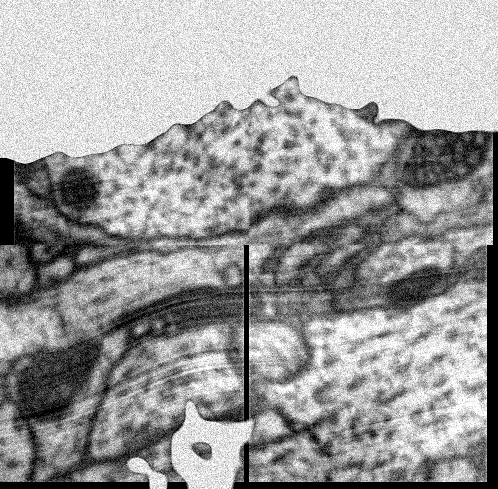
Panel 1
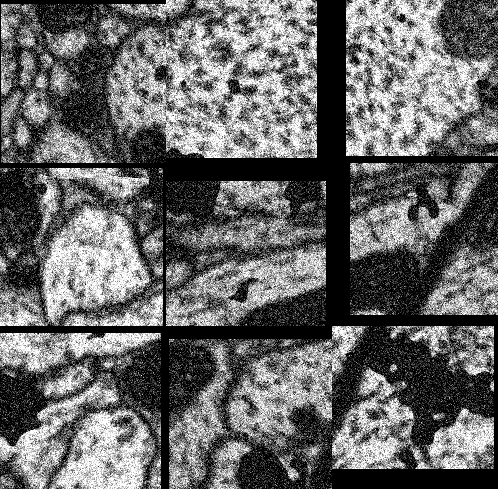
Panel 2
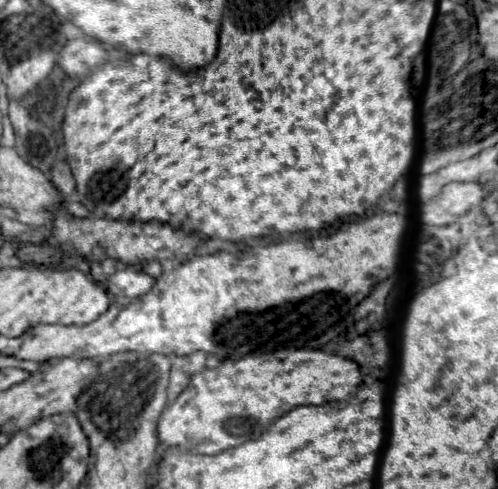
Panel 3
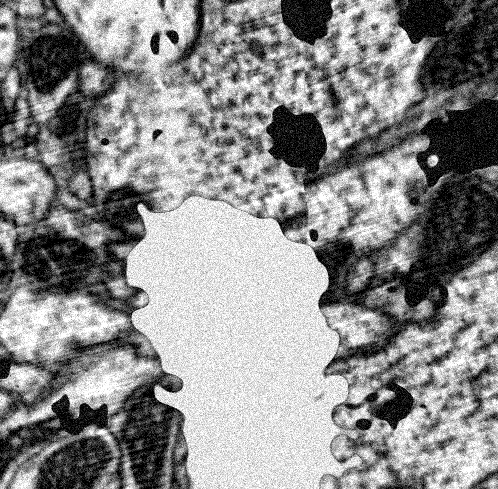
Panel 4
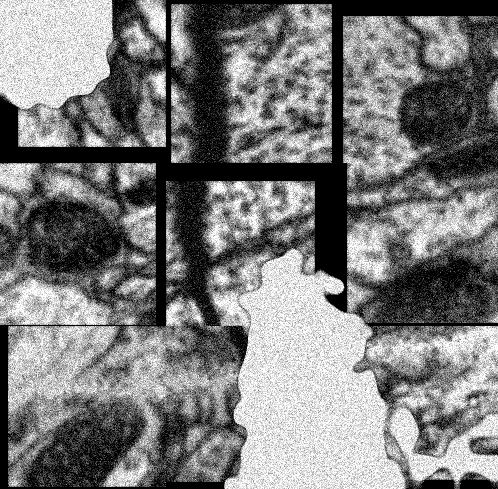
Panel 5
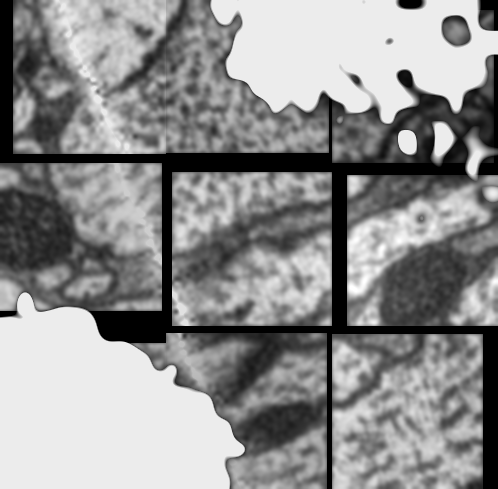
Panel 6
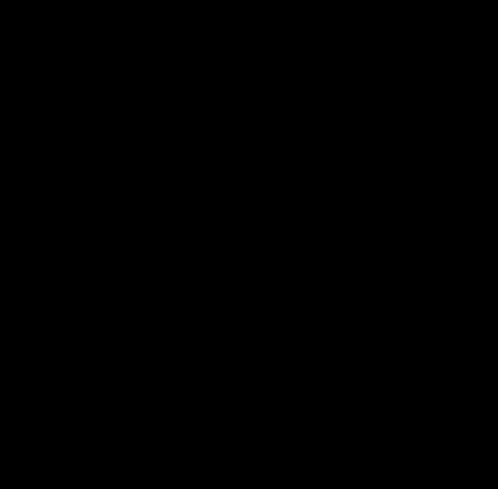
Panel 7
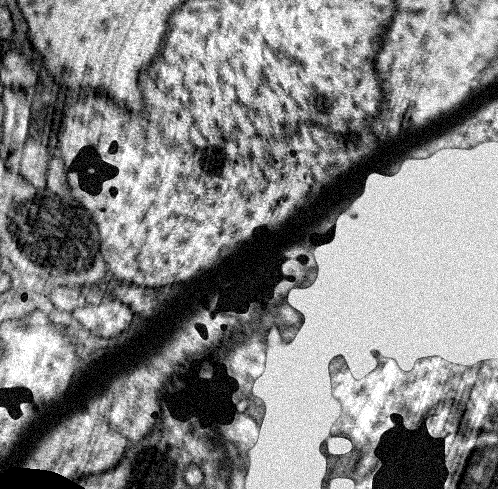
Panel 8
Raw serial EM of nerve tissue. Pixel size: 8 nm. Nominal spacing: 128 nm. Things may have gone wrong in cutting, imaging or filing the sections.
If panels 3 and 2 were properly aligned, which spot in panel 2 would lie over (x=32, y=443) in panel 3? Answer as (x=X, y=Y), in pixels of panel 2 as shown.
(x=99, y=447)

